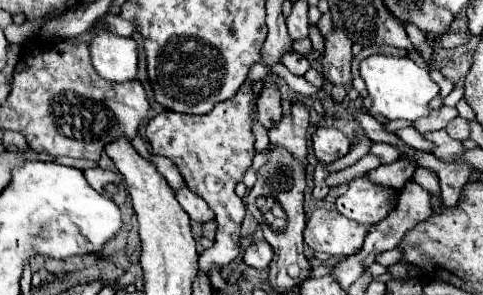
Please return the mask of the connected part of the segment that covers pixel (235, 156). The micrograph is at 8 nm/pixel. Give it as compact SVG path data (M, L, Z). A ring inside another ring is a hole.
M245 81L241 91L225 103L205 115L185 115L175 111L163 111L153 117L147 125L147 139L155 155L169 157L181 171L189 189L193 189L205 203L213 209L219 231L215 235L213 247L199 255L199 273L211 275L211 271L227 267L239 255L239 225L245 217L245 205L235 193L235 183L243 179L243 173L251 167L255 157L255 137L251 133L251 111L253 111L253 91L251 83Z

